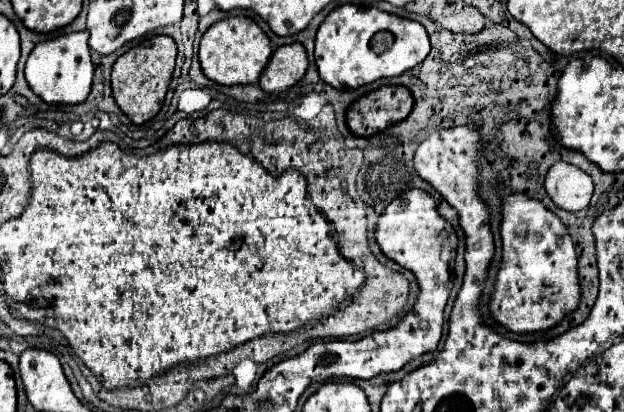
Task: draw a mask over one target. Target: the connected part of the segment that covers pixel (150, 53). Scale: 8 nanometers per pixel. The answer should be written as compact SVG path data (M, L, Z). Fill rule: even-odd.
M154 36L124 52L112 66L110 84L114 100L134 124L148 122L162 108L170 76L174 72L174 60L176 60L176 42L170 36Z

